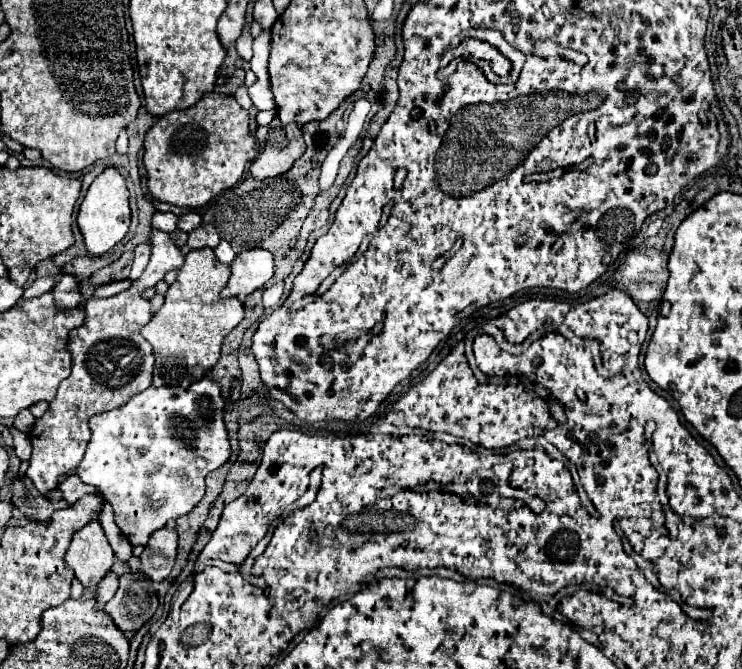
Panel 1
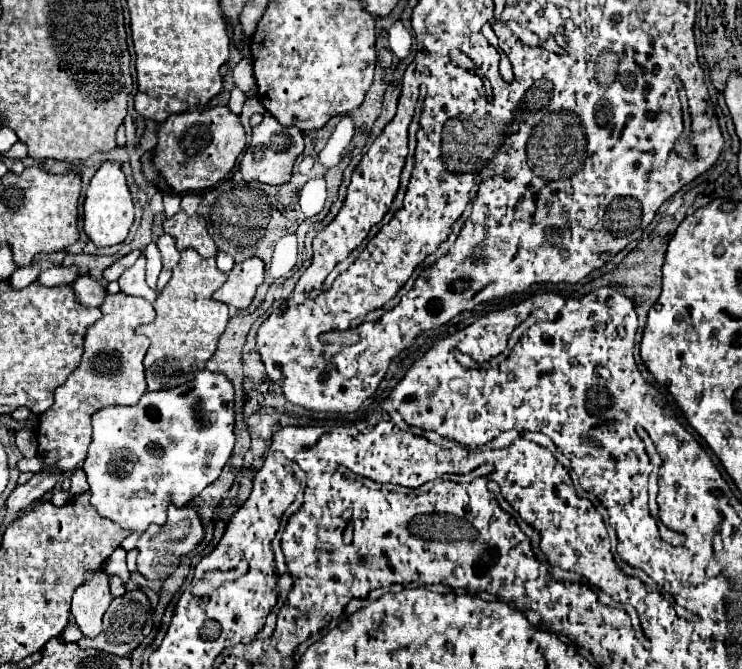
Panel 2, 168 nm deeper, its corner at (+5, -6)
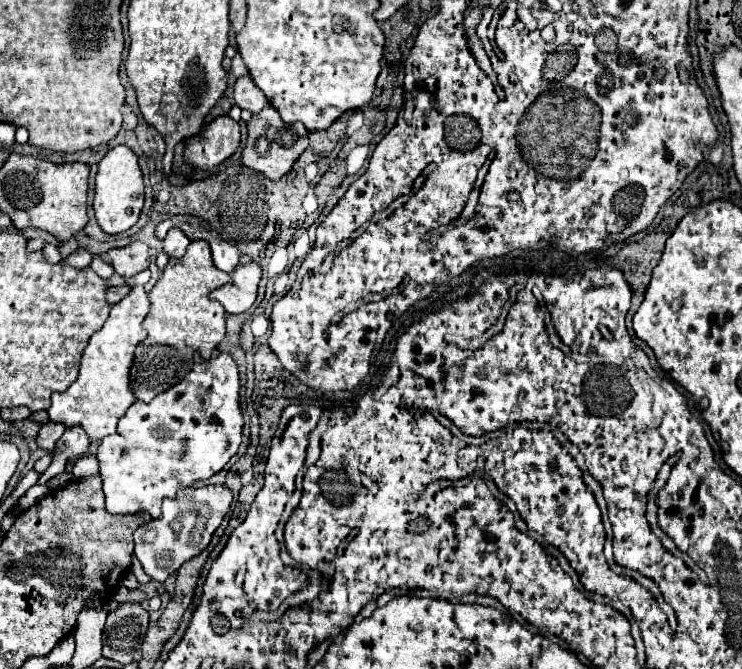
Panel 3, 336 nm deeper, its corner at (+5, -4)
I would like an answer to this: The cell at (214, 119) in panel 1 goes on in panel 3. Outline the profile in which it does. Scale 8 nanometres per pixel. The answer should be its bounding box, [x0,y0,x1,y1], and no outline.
[184,114,240,170]

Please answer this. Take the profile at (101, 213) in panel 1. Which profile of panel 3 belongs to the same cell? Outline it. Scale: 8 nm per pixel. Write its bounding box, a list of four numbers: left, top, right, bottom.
[94,146,144,234]

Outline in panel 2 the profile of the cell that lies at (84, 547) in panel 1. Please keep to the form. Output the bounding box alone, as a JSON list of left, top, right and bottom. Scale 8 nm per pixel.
[72,572,112,638]

